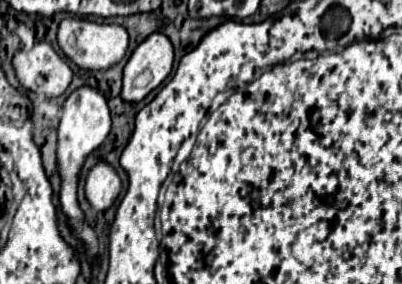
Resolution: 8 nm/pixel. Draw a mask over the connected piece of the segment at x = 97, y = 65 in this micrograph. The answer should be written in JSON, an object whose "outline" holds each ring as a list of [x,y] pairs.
{"outline":[[[65,18],[59,24],[57,40],[59,40],[63,54],[83,70],[107,70],[107,68],[115,66],[129,48],[129,34],[123,26],[97,24],[97,22],[79,20],[79,18]]]}

